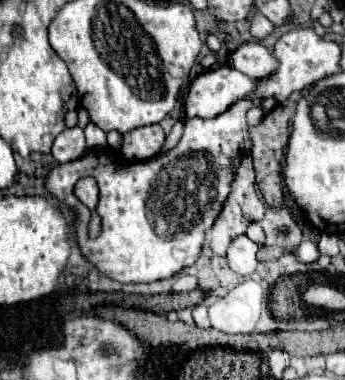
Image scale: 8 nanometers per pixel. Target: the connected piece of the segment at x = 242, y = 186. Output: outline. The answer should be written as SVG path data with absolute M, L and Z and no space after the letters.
M243 156L241 166L237 168L235 182L231 186L231 194L209 230L209 242L211 250L217 256L225 256L229 244L245 234L247 226L255 220L261 220L265 214L265 204L259 200L255 192L255 172L251 156Z

